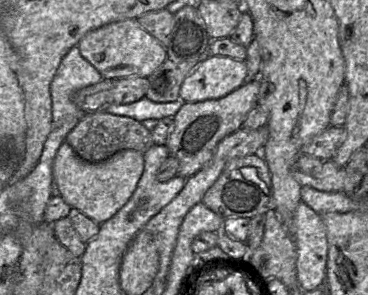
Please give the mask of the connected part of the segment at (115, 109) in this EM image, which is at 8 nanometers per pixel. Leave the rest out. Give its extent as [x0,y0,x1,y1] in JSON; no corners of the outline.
[101,96,186,132]

